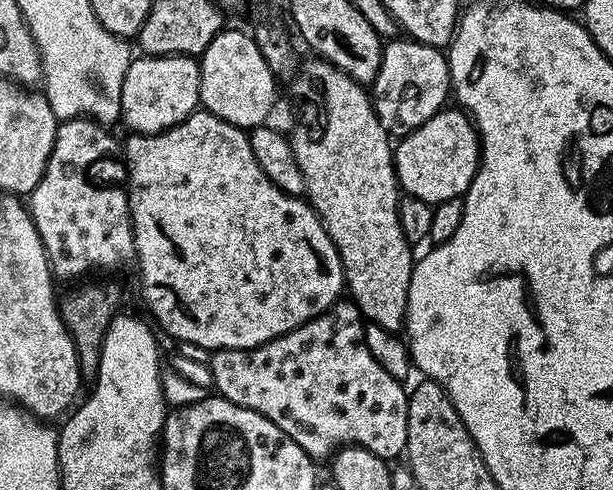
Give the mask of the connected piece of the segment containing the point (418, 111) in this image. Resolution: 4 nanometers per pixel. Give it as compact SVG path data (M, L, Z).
M412 38L401 39L390 39L384 45L381 67L371 85L371 99L386 125L402 124L405 130L412 130L446 107L445 99L451 96L449 62L442 49L419 44Z

